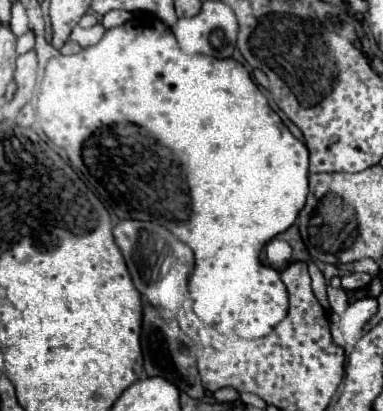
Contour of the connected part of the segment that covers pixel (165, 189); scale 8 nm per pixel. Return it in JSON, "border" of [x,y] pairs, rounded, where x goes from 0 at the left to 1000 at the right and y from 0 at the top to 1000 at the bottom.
{"border":[[[407,49],[397,58],[350,58],[329,54],[319,63],[277,73],[272,92],[214,122],[209,131],[188,136],[141,136],[115,170],[115,190],[104,195],[99,229],[94,229],[94,268],[99,287],[110,302],[110,316],[120,331],[157,360],[172,365],[183,394],[193,409],[204,409],[235,448],[256,462],[266,487],[287,496],[298,521],[313,535],[392,535],[407,545],[423,545],[465,584],[491,594],[507,608],[507,633],[512,652],[496,672],[496,720],[507,730],[507,759],[538,783],[564,793],[580,808],[616,808],[621,818],[637,822],[684,822],[695,818],[742,769],[752,749],[752,720],[747,720],[747,696],[731,681],[726,657],[700,657],[700,647],[679,642],[679,608],[700,584],[710,584],[721,569],[742,564],[757,555],[773,535],[773,521],[789,511],[804,472],[804,370],[799,355],[773,341],[752,311],[736,302],[736,292],[705,268],[695,234],[679,224],[679,214],[658,200],[648,170],[606,146],[606,141],[554,141],[554,136],[527,136],[527,131],[480,131],[465,117],[460,88],[449,83],[444,63],[428,54]]]}

